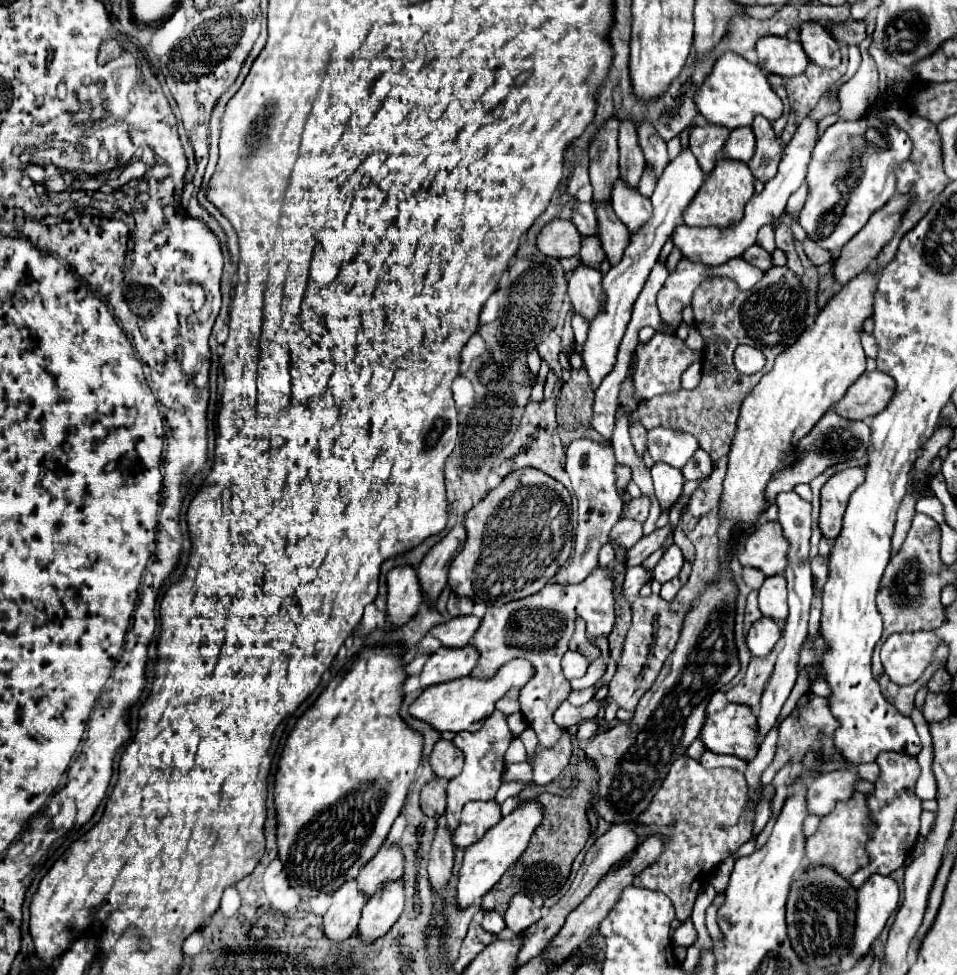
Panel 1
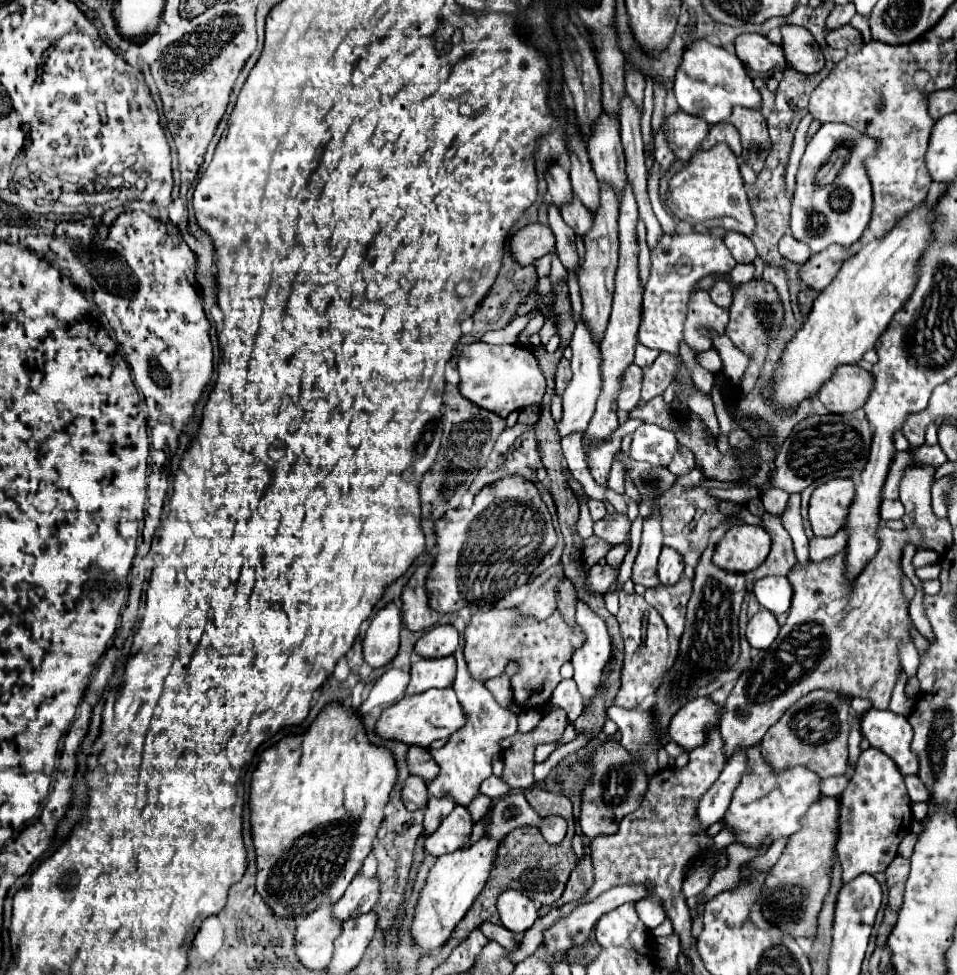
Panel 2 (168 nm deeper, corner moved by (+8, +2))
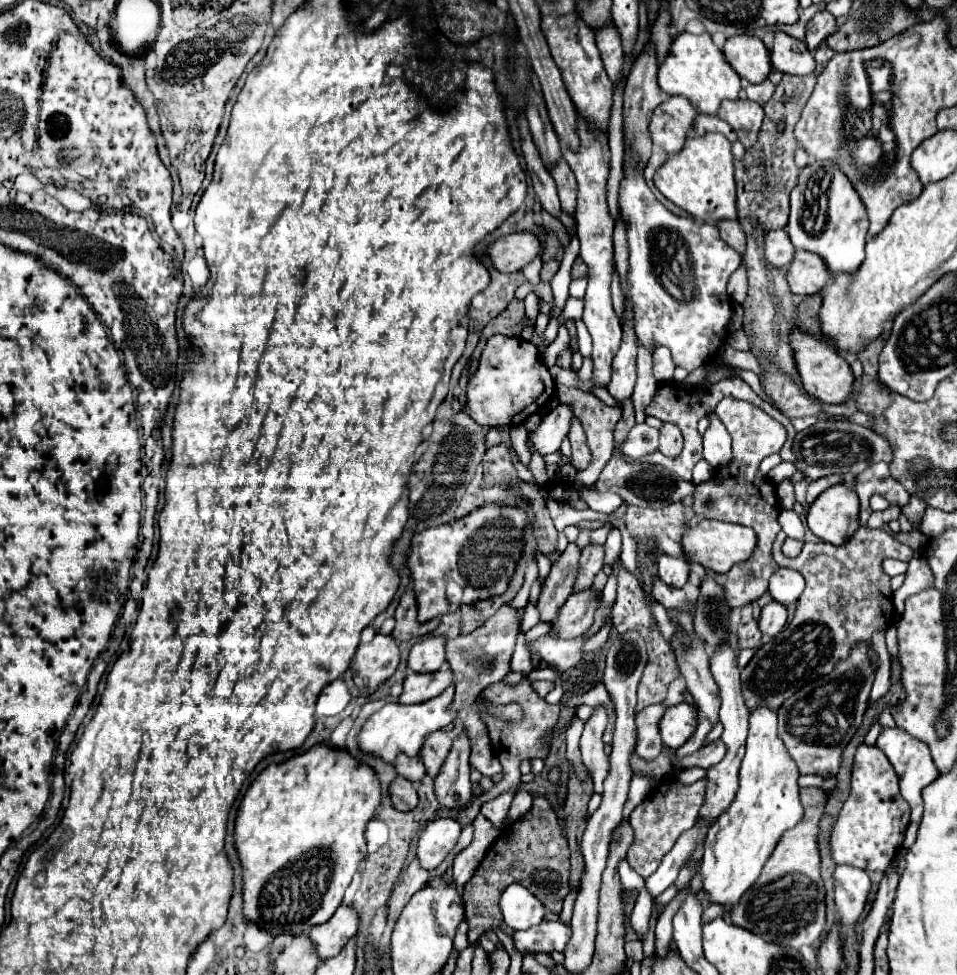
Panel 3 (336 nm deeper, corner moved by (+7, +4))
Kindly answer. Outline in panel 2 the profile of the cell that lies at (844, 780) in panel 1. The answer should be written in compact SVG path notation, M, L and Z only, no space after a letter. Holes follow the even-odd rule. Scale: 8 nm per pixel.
M759 745L751 749L751 761L747 767L747 775L733 793L731 805L725 813L725 823L737 831L737 841L745 847L759 847L759 843L771 835L771 839L779 839L783 835L793 835L801 829L801 817L807 809L819 801L821 797L821 777L811 769L795 767L785 769L783 773L775 773L767 769Z

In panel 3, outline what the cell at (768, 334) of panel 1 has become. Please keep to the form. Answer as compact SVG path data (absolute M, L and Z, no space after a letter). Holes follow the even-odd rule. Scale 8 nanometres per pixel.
M558 385L558 387L556 387L554 397L556 397L560 403L566 403L566 405L570 405L570 407L574 409L574 415L582 421L582 427L584 427L584 431L586 431L586 441L588 441L588 447L590 447L590 453L592 453L592 463L590 463L584 471L576 473L572 485L574 485L576 489L590 487L590 485L596 483L600 471L604 469L604 465L606 465L608 459L612 457L612 449L614 449L614 427L616 427L616 423L618 423L620 417L622 417L622 409L618 409L618 407L608 407L608 405L604 405L598 397L594 397L594 395L590 395L590 393L584 393L584 391L580 391L580 389L564 387L564 385Z

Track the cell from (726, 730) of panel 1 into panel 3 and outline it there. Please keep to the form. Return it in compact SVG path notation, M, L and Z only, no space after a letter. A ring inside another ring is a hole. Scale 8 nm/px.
M688 703L668 707L660 719L662 743L670 749L678 749L680 745L684 745L694 729L696 729L696 711L692 711Z

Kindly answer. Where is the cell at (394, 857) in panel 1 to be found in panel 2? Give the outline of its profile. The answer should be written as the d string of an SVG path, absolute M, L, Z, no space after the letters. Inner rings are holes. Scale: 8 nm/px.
M361 873L353 877L345 895L333 905L333 913L339 921L353 917L355 913L367 913L379 901L381 883L379 877L363 877Z

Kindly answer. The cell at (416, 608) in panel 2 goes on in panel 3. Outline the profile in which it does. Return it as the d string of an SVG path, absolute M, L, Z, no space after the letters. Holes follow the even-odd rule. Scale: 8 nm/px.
M408 589L400 597L394 619L396 619L396 627L392 631L392 637L398 643L424 637L424 635L432 633L440 625L440 619L432 619L428 623L418 623L418 619L416 619L416 601L414 601L414 595L412 595L412 589Z

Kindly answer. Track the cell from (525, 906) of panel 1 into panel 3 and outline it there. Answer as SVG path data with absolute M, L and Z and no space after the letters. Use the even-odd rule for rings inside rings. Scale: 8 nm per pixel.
M512 883L500 897L500 909L504 923L514 929L528 929L544 919L544 905L522 885Z

